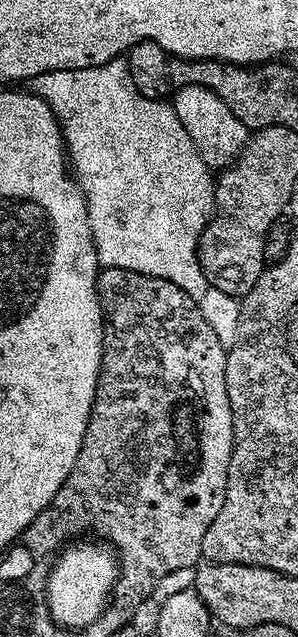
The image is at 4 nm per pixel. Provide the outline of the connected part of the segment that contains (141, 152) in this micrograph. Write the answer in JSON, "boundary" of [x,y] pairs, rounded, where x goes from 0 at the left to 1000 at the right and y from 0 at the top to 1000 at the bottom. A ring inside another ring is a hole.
{"boundary":[[[413,89],[302,107],[141,113],[104,122],[101,141],[154,157],[201,196],[238,272],[289,314],[326,413],[570,440],[624,465],[681,469],[705,451],[658,391],[725,328],[725,287],[715,268],[651,232],[651,220],[611,201],[574,159],[493,154],[460,141]]]}

